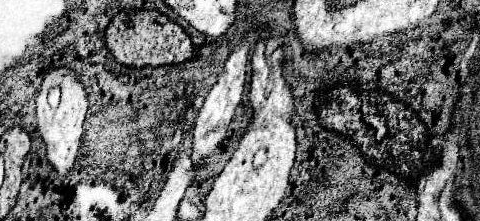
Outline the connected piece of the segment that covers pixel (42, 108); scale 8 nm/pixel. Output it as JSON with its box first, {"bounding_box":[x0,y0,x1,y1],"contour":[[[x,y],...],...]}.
{"bounding_box":[36,67,88,175],"contour":[[[70,67],[52,69],[42,83],[42,91],[36,99],[36,117],[38,117],[38,131],[46,143],[48,151],[48,163],[60,173],[70,175],[74,169],[74,161],[78,157],[80,139],[84,133],[84,119],[88,111],[88,95],[86,89],[78,83],[74,77],[74,71]]]}

